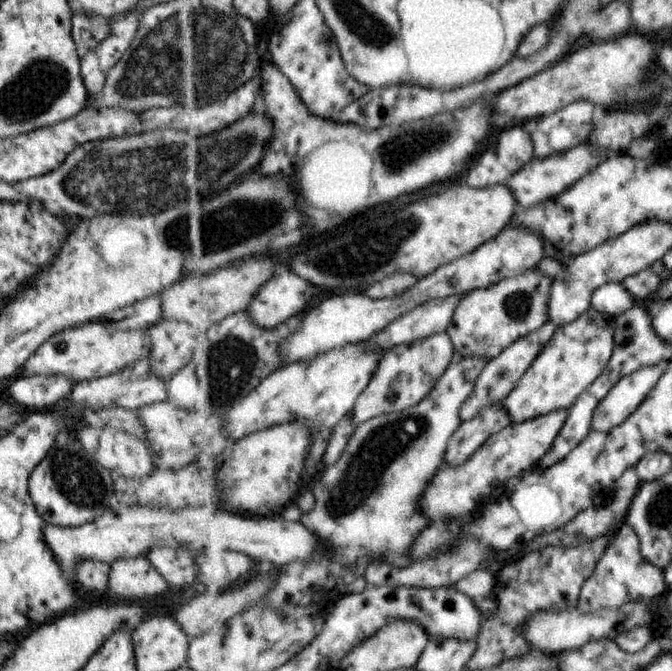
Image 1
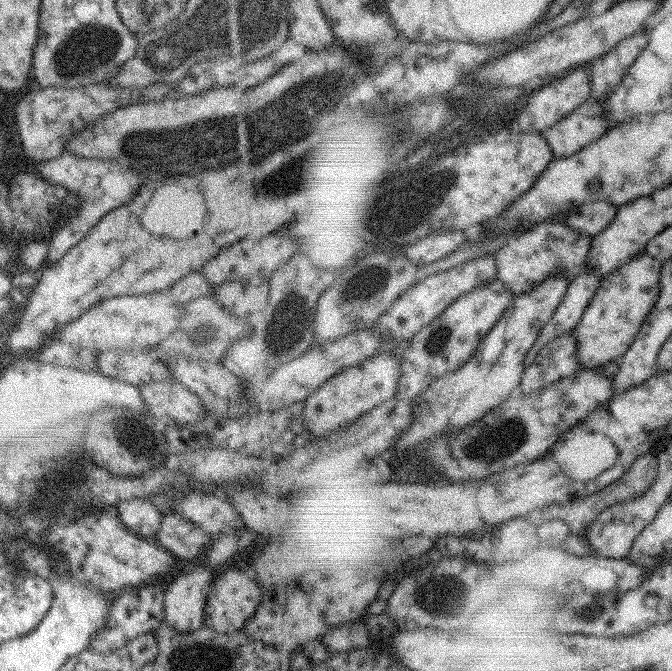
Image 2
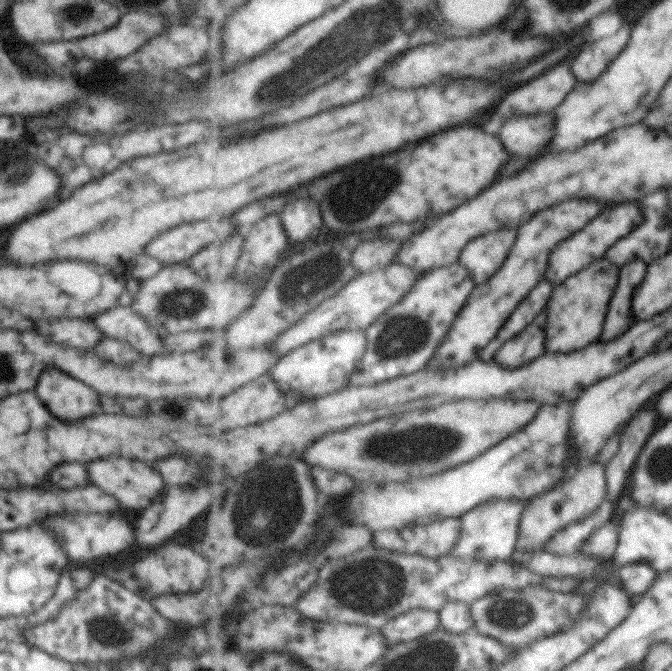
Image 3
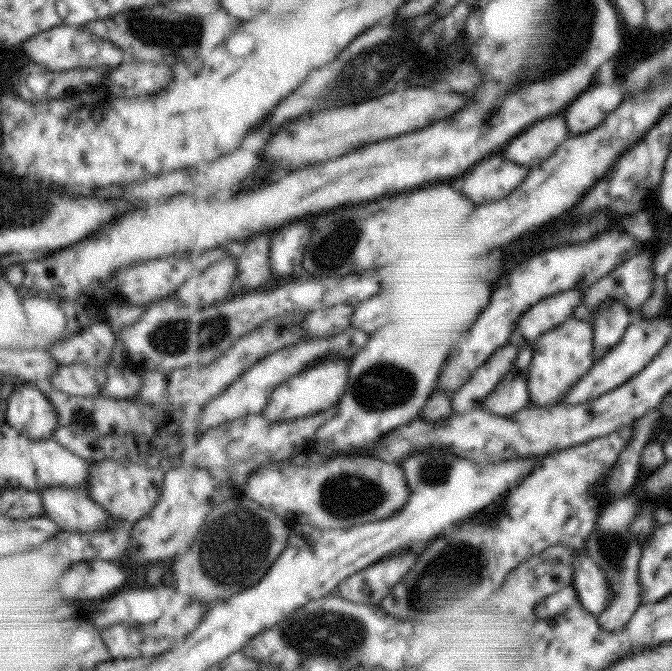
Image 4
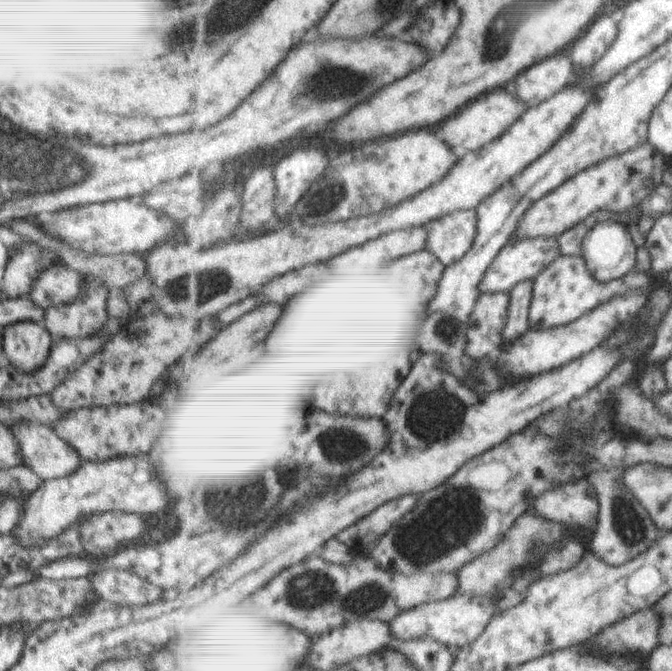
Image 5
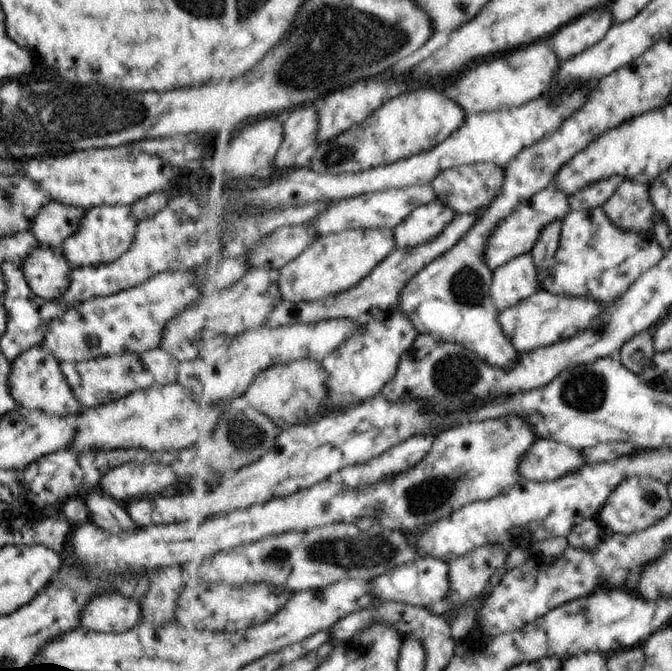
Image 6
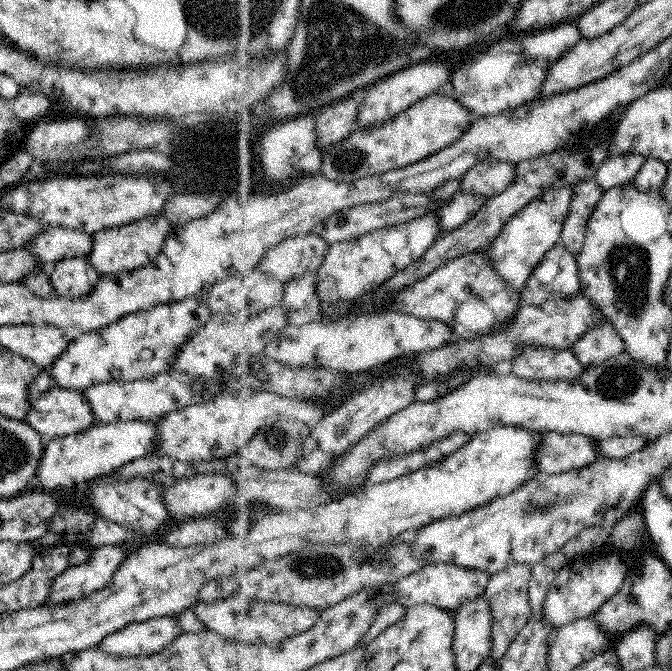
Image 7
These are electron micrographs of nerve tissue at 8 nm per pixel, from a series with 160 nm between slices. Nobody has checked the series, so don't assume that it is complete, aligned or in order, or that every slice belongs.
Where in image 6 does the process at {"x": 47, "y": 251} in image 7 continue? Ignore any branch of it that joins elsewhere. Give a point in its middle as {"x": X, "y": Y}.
{"x": 54, "y": 223}

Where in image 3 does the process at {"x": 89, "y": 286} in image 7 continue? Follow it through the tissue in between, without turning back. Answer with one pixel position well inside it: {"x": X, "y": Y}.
{"x": 70, "y": 401}

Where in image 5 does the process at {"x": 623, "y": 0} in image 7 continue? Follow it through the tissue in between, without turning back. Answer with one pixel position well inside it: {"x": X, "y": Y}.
{"x": 536, "y": 85}

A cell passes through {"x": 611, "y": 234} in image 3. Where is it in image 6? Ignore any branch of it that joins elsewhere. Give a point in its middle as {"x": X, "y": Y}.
{"x": 519, "y": 235}

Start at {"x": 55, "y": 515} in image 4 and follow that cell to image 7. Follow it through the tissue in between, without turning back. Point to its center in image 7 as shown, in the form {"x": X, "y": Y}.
{"x": 59, "y": 413}

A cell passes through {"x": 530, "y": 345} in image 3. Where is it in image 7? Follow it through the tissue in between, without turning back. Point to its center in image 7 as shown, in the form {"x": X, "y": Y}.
{"x": 589, "y": 195}

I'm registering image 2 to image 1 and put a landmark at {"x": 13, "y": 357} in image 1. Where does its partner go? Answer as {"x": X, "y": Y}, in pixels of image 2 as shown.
{"x": 69, "y": 325}

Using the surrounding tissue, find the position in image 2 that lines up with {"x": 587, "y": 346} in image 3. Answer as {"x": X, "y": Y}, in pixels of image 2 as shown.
{"x": 631, "y": 336}

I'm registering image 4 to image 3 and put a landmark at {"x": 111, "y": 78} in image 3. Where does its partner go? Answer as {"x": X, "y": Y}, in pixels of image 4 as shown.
{"x": 99, "y": 118}

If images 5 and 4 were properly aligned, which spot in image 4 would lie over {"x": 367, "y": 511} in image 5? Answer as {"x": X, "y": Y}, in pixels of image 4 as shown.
{"x": 363, "y": 562}

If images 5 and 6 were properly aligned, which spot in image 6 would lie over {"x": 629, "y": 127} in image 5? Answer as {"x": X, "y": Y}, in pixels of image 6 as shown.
{"x": 658, "y": 94}

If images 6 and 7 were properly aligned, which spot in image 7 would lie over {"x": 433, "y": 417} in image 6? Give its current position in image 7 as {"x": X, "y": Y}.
{"x": 473, "y": 418}

